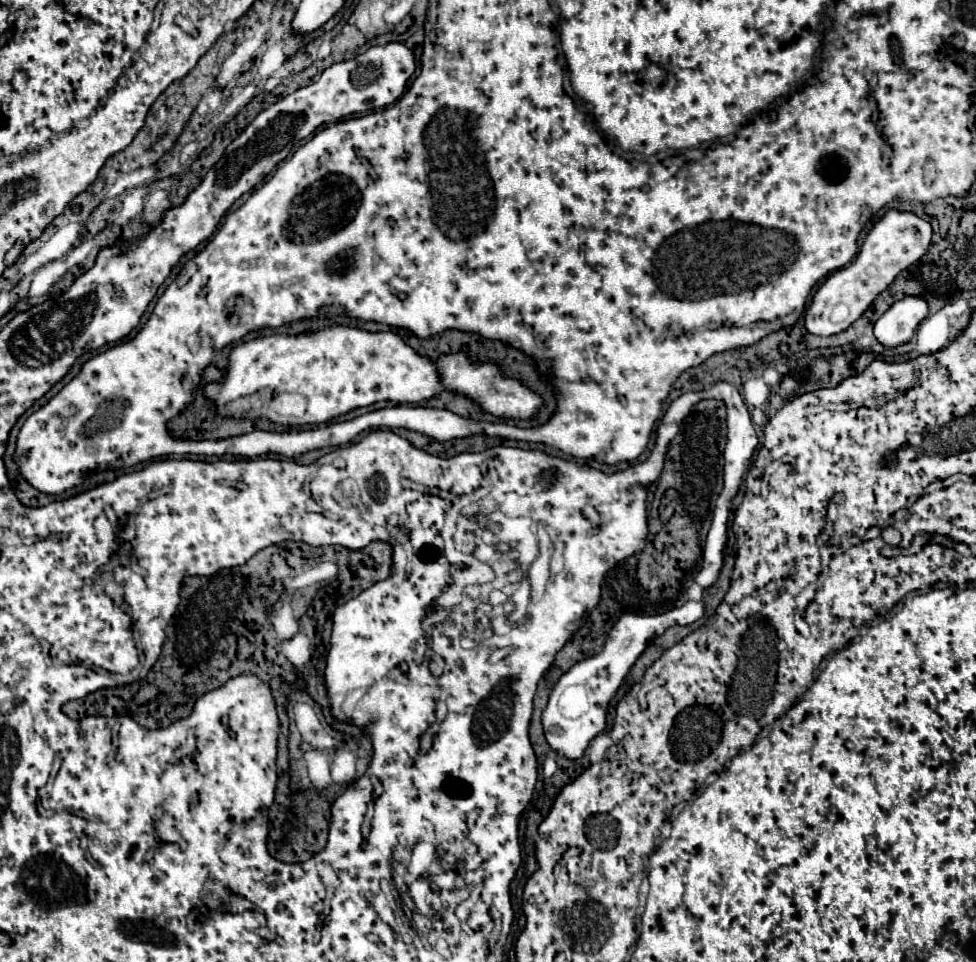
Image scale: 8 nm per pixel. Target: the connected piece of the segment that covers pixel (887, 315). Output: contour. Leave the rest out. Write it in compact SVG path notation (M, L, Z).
M916 296L894 302L874 324L874 336L884 348L908 344L918 324L926 318L928 304Z

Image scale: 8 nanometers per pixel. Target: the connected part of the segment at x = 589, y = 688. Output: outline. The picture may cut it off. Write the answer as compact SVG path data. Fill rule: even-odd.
M686 602L680 610L668 610L658 616L648 616L648 618L638 616L638 614L624 614L610 630L602 652L574 664L572 670L562 674L562 678L556 682L550 694L548 706L542 713L544 736L546 736L548 746L568 760L582 758L590 740L606 728L608 704L612 696L616 694L616 690L620 688L632 664L646 650L646 646L654 638L664 634L668 626L688 626L694 624L702 616L704 616L704 604L700 602Z

